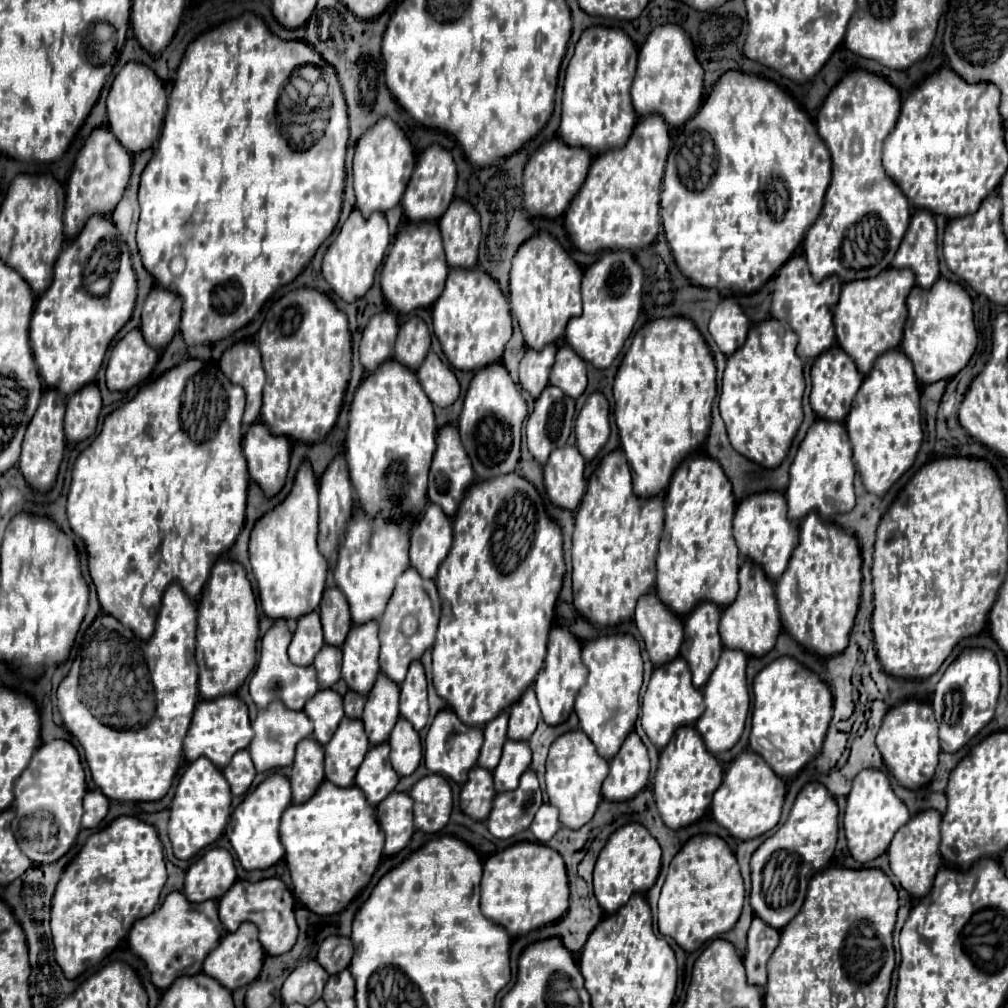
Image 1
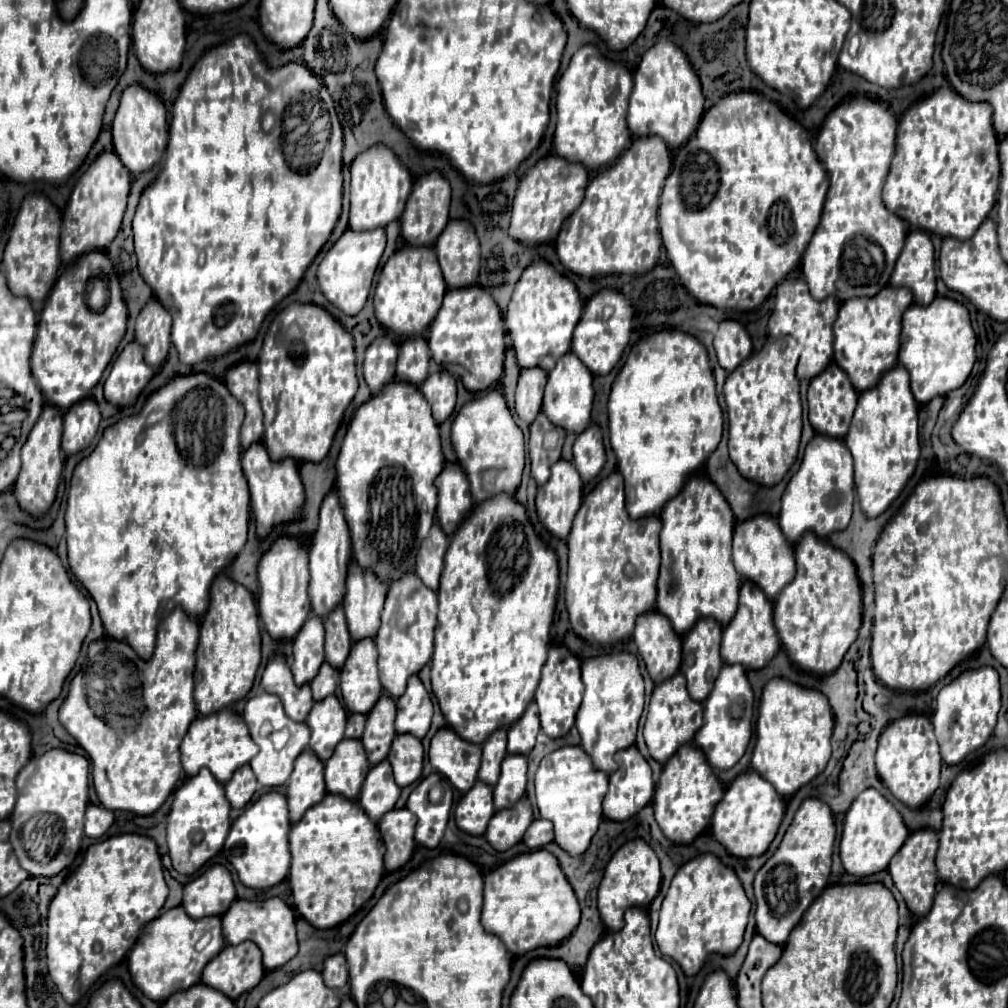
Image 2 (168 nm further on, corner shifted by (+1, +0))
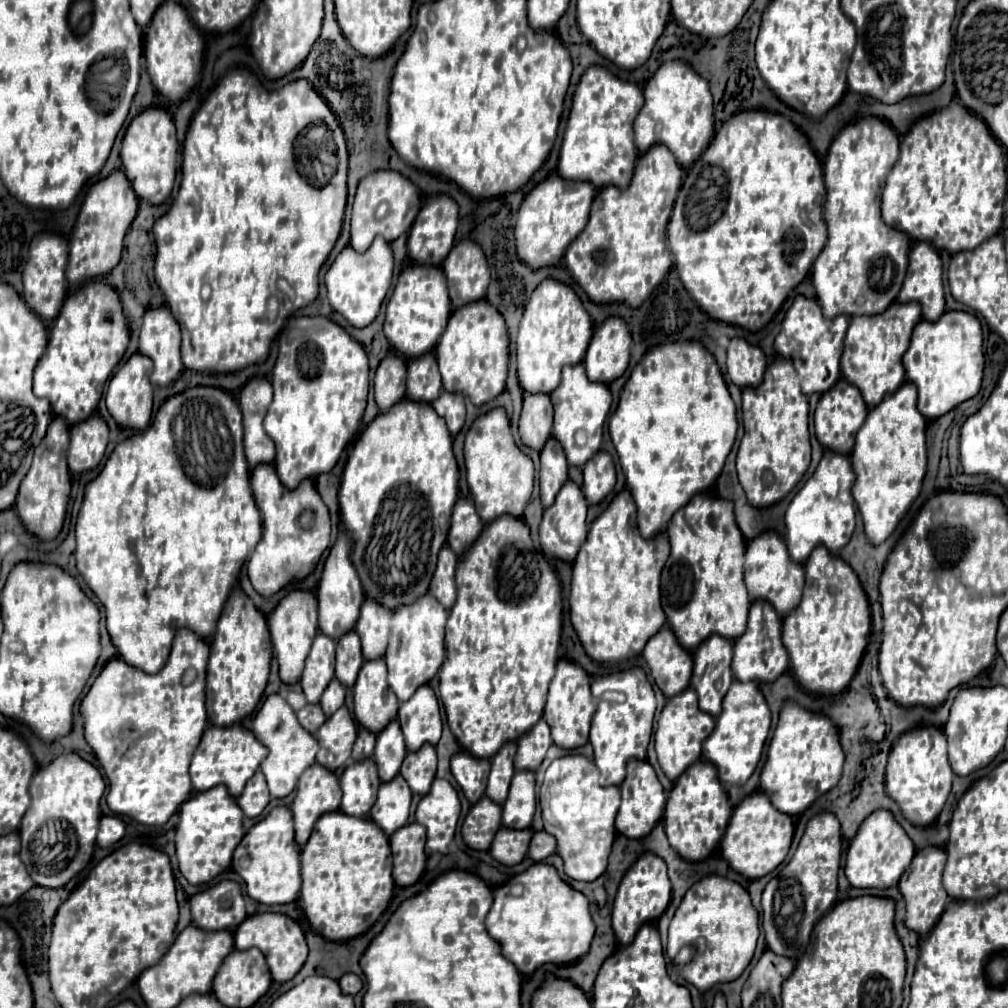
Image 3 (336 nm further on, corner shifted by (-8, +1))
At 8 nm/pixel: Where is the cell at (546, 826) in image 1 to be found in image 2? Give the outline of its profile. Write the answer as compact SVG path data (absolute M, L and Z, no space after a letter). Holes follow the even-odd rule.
M536 819L528 827L528 831L526 831L526 835L524 835L522 841L530 849L540 849L546 843L550 843L552 839L554 839L554 831L552 831L550 823L546 823L546 819Z

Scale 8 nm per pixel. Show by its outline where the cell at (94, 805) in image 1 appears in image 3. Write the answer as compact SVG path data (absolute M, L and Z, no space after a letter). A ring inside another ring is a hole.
M101 816L99 820L99 834L97 834L97 844L107 848L121 840L125 834L125 824L117 816Z

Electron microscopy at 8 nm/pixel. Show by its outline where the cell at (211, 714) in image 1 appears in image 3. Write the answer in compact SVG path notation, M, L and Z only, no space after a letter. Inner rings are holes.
M231 724L231 726L209 726L203 732L203 738L193 754L191 760L191 782L193 788L197 792L209 790L217 784L227 786L231 796L239 796L243 792L245 782L257 772L261 760L267 756L267 748L263 746L263 742L259 742L259 738L255 738L255 734L239 724Z

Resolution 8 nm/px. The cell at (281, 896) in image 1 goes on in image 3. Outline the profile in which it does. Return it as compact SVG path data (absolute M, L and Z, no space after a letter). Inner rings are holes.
M263 912L263 914L249 916L239 924L239 930L235 930L233 936L235 936L237 950L247 950L255 946L265 954L275 982L291 980L307 960L309 950L307 950L307 942L305 942L301 926L291 916L281 912Z

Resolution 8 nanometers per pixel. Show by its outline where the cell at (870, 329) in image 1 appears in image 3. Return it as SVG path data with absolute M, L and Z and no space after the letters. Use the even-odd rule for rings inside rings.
M893 302L883 314L875 314L875 318L851 318L845 348L841 356L841 372L849 384L855 384L869 408L877 406L885 394L895 392L905 382L903 354L909 346L913 326L921 320L917 302Z

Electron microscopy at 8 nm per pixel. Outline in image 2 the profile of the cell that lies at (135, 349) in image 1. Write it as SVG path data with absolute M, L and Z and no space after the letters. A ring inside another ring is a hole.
M128 343L124 351L112 363L110 375L104 381L104 397L116 407L134 405L142 389L152 377L152 367L146 367L142 347L138 343Z

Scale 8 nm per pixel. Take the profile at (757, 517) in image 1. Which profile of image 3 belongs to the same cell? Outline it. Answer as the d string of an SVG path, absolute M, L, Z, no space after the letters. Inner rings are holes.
M759 534L755 542L747 542L745 552L745 584L749 590L749 596L753 600L763 598L771 602L779 616L787 616L801 600L803 594L803 566L799 562L791 562L791 556L787 554L787 546L781 540L779 534Z

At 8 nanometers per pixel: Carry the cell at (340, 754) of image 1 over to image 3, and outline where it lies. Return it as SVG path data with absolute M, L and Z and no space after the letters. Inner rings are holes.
M365 758L363 762L351 762L341 778L341 810L351 816L367 816L377 798L377 788L381 784L377 776L377 766L373 758Z

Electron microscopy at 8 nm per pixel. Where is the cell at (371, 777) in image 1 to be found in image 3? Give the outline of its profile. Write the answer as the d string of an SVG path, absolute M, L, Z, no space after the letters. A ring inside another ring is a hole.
M397 774L389 782L381 782L377 802L369 810L369 818L387 834L391 836L397 828L407 824L409 806L411 806L411 788L407 786L405 778Z

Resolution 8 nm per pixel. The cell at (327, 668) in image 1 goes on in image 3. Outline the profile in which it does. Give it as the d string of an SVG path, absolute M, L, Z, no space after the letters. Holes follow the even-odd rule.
M333 678L321 696L321 708L325 716L331 716L339 706L343 706L343 698L345 698L345 688L337 678Z

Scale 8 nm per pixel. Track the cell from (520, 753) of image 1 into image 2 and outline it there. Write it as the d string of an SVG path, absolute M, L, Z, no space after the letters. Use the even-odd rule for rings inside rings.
M508 755L502 763L502 773L498 785L494 787L494 807L496 811L514 807L526 791L526 757Z

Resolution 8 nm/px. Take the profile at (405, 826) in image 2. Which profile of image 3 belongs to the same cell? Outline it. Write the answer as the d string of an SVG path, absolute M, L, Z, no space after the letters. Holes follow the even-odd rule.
M419 822L401 826L391 838L393 878L399 886L417 882L425 868L425 828Z

